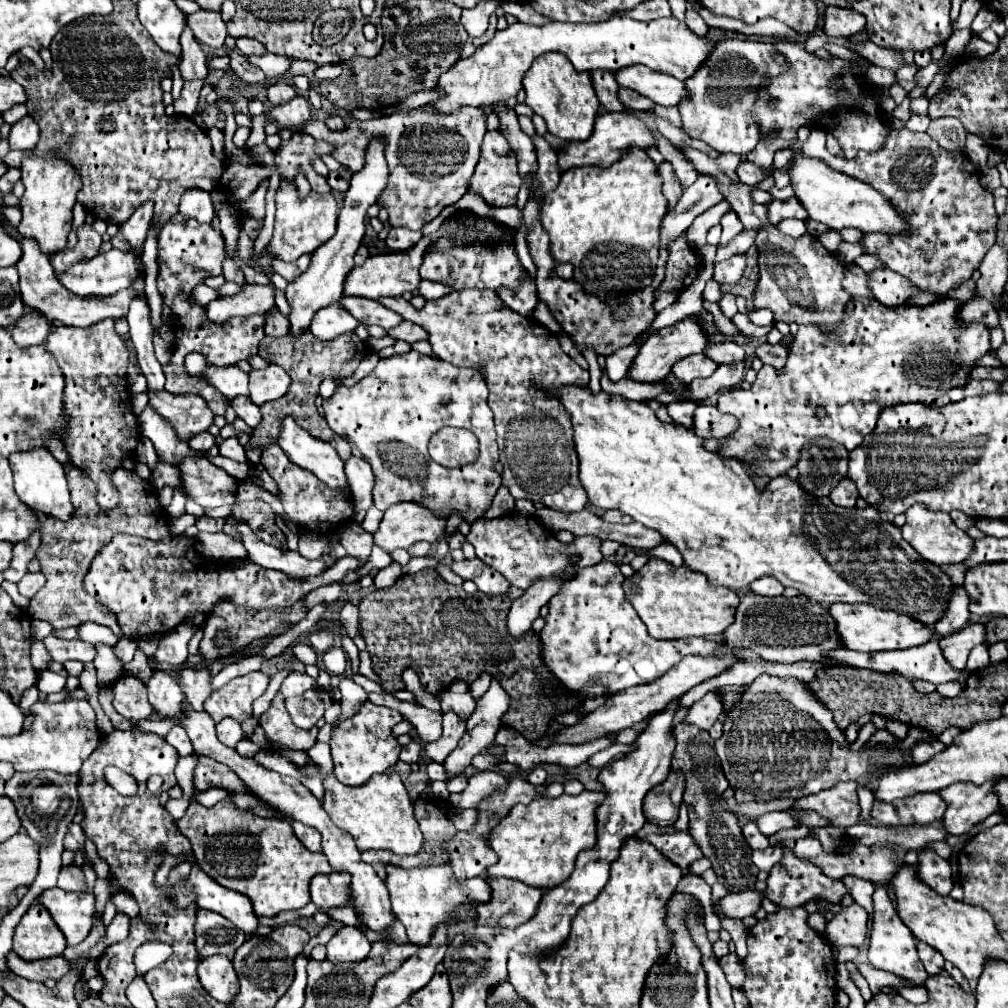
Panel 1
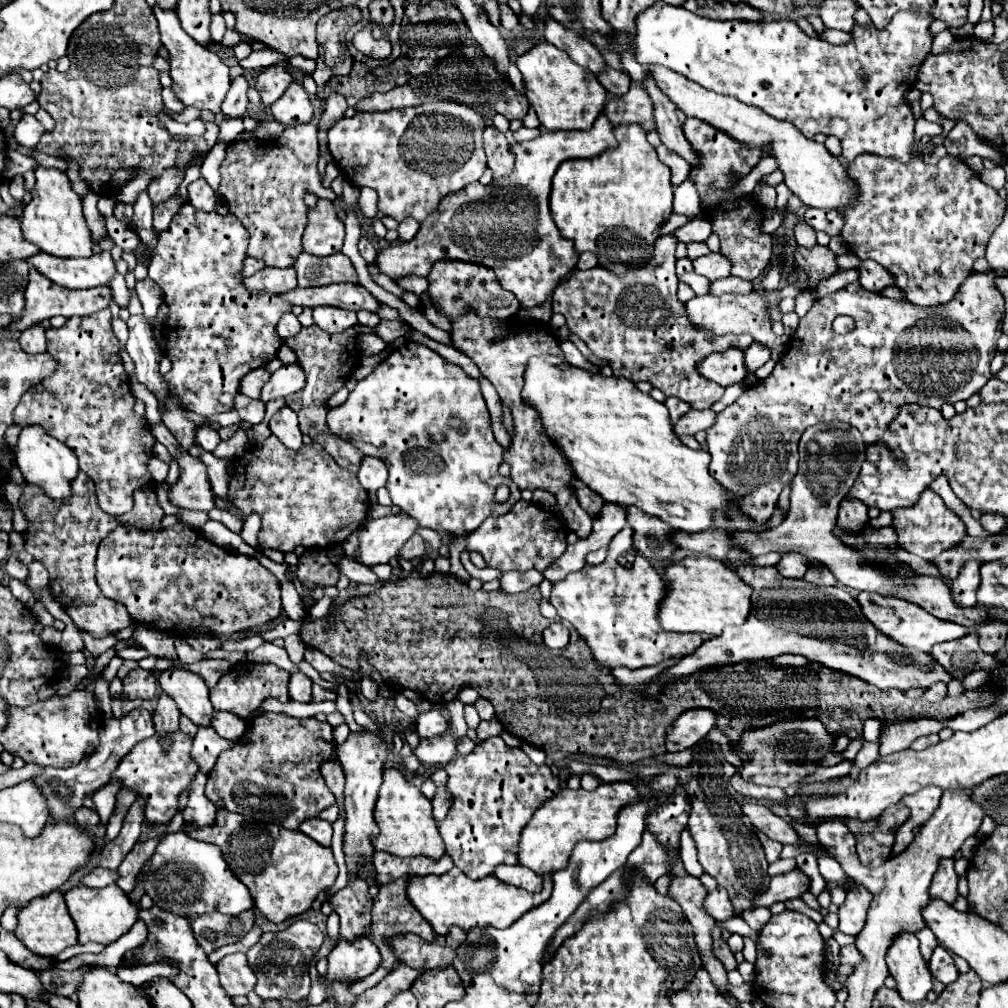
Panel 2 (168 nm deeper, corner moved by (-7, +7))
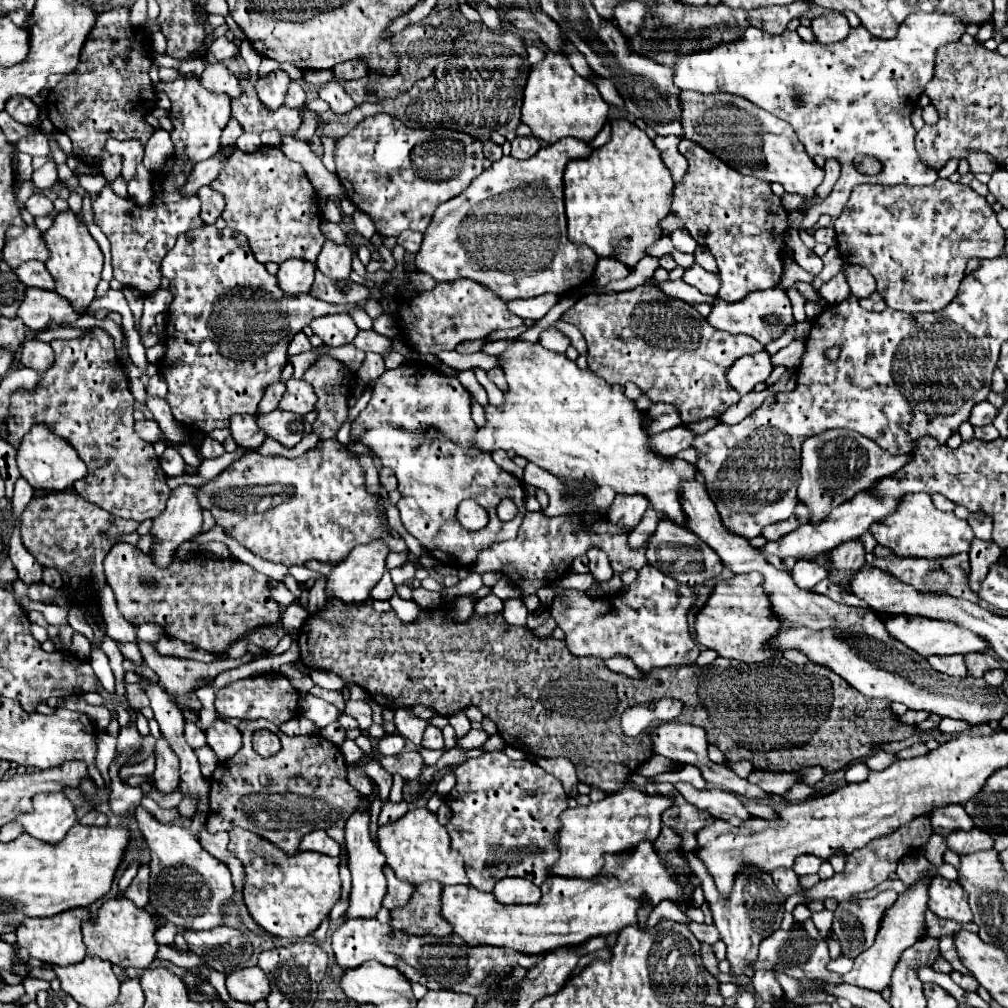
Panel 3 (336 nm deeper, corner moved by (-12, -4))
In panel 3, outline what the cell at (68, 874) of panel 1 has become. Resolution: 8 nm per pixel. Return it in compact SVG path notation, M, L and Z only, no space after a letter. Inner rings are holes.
M140 865L132 885L126 889L126 897L130 897L138 907L146 907L148 905L148 865Z

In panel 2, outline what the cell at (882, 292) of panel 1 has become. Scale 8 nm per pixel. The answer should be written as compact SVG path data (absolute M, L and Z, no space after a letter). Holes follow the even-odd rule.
M863 260L859 264L859 284L871 292L881 292L887 286L895 286L895 276L875 260Z

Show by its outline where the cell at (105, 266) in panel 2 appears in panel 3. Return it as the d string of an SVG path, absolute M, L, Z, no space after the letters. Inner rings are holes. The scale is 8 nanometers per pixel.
M26 261L22 267L16 267L14 273L26 287L40 287L40 289L54 289L54 279L40 261Z

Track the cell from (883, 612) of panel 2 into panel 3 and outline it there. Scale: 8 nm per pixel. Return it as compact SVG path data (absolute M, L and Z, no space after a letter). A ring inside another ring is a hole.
M890 617L884 625L890 631L890 635L894 635L898 641L902 641L912 651L918 651L922 657L930 657L930 655L984 653L984 651L990 649L990 643L986 639L978 637L970 629L964 629L964 627L958 627L954 623L946 623L946 621L932 621L932 619L924 619L924 617L914 617L914 619L908 619L908 617Z

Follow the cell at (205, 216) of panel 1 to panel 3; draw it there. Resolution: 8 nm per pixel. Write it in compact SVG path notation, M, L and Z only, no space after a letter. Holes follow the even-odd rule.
M200 187L198 199L202 203L200 217L204 219L204 223L208 223L208 225L216 223L216 219L222 215L222 209L224 209L224 197L218 191L214 191L212 187Z

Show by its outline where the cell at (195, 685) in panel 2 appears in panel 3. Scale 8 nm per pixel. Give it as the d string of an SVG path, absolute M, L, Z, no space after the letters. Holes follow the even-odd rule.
M136 641L144 663L160 677L160 685L174 697L174 701L184 709L184 693L194 693L194 685L200 679L216 677L218 673L240 667L242 663L254 661L254 653L246 651L246 655L238 659L226 659L226 661L212 661L212 663L200 663L192 659L182 659L174 655L160 655L154 647L154 643Z

